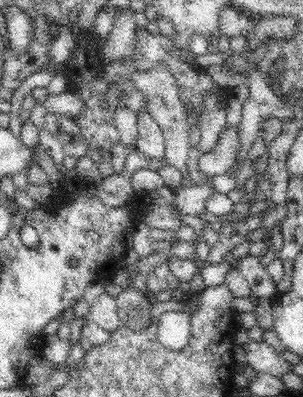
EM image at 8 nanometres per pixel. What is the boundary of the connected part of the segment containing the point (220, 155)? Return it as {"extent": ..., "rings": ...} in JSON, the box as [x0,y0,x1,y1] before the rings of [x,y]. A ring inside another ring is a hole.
{"extent":[198,127,242,177],"rings":[[[230,127],[221,129],[217,147],[209,153],[201,153],[198,161],[199,173],[205,177],[223,175],[229,168],[237,165],[233,160],[242,161],[240,147],[238,146],[238,128]]]}

